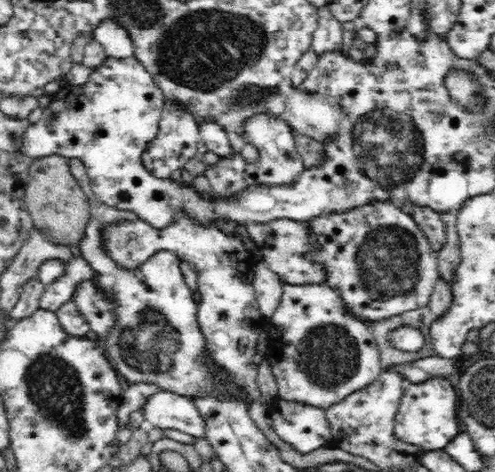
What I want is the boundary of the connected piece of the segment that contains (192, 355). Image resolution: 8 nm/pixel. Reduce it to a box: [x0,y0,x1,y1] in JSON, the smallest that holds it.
[69,158,254,407]

